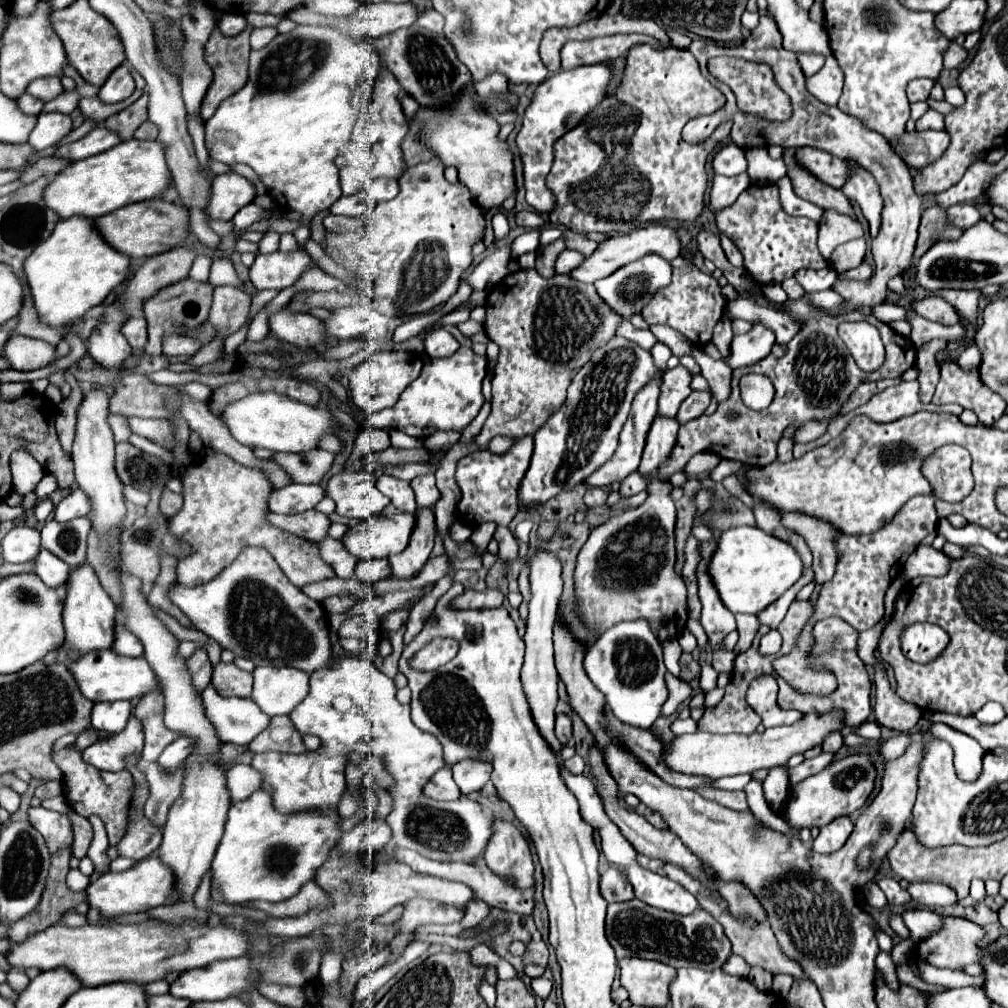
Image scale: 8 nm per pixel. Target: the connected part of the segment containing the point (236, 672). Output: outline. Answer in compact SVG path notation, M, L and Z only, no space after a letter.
M219 662L217 666L213 666L211 684L215 686L215 690L221 696L243 696L243 698L249 698L251 696L253 676L249 672L237 668L233 662L229 662L229 664Z

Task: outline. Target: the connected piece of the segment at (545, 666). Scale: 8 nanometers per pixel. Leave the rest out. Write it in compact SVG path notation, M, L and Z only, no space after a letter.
M539 552L531 562L529 580L531 580L533 596L529 602L529 622L527 622L527 632L525 632L527 650L525 650L523 670L521 670L521 682L523 682L523 690L531 706L533 720L539 726L541 736L557 750L557 756L559 756L561 744L553 734L555 704L557 704L557 670L553 664L553 624L555 624L555 614L557 614L557 600L563 590L559 560L549 552Z

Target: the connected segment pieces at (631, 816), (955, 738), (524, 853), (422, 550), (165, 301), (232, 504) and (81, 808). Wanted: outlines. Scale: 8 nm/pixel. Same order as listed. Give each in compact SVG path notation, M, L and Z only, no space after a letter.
M593 748L591 752L589 752L589 762L591 762L591 768L593 768L593 774L597 776L597 782L599 782L599 792L601 792L601 796L603 796L603 804L605 804L605 812L607 812L607 816L619 826L619 830L623 832L623 836L633 844L633 848L637 850L637 852L641 852L641 854L647 854L647 856L651 856L651 858L661 858L663 862L673 862L673 864L679 864L679 866L683 866L689 874L693 874L693 876L699 876L699 878L703 878L703 868L701 868L701 860L673 834L673 832L667 832L667 830L657 830L657 828L653 828L643 816L639 816L637 812L629 812L629 810L625 810L625 808L621 808L619 804L617 804L617 784L615 784L615 780L609 776L609 772L607 772L607 768L605 768L605 764L603 764L603 758L601 758L601 752L599 752L599 748Z
M933 724L927 732L935 734L935 738L939 738L939 740L945 740L951 744L951 748L955 752L955 770L957 770L959 778L975 780L975 776L979 776L979 768L981 768L985 750L981 748L981 744L977 740L973 740L971 736L957 732L945 724Z
M495 820L495 836L485 852L487 866L501 878L511 878L515 888L533 888L533 858L525 838L513 824Z
M417 508L415 528L413 528L409 546L399 554L389 556L395 578L411 578L419 572L419 568L427 562L427 558L431 554L435 532L437 532L437 528L435 528L433 510L431 508Z
M185 278L181 282L165 286L153 298L145 300L143 312L145 312L145 320L147 320L147 330L149 330L149 342L143 352L147 356L159 356L163 334L167 334L167 332L177 334L181 324L197 326L197 324L205 322L209 316L209 310L211 310L211 302L213 302L213 286L207 282L195 282L191 278Z
M215 452L187 468L181 482L183 508L169 520L169 532L181 542L189 542L195 548L195 554L179 560L175 568L179 584L199 586L209 582L227 568L245 546L265 546L289 582L299 588L335 576L335 570L323 562L317 542L269 524L267 500L273 492L273 484L263 470L243 466L227 454Z
M67 746L59 754L53 754L55 764L63 770L63 780L67 788L67 800L71 800L71 808L79 816L99 816L105 824L109 844L115 846L125 830L127 830L127 812L129 812L129 798L131 798L131 786L133 776L127 770L121 772L103 772L97 768L91 768L81 760L81 752Z

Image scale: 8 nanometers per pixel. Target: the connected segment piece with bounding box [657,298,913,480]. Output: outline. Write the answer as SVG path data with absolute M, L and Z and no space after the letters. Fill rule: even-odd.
M805 298L789 300L787 310L793 312L793 316L807 316L807 324L803 326L803 330L787 346L775 344L771 354L765 356L763 360L755 362L753 366L733 370L731 396L727 400L719 402L715 414L711 414L711 416L703 414L697 420L691 420L679 428L679 436L677 436L677 442L675 442L669 458L663 464L659 464L659 468L657 468L659 480L665 480L667 476L671 476L675 472L681 472L683 466L687 464L687 460L697 452L711 452L721 458L731 458L731 460L737 460L737 462L749 464L749 466L767 466L777 460L777 442L779 442L783 430L791 422L795 422L795 420L801 420L801 422L803 420L833 420L837 416L837 410L841 408L841 404L849 398L849 394L861 382L881 380L881 378L899 378L907 368L913 366L913 344L909 342L909 338L899 336L887 324L879 322L873 316L849 314L849 316L841 316L841 318L831 318L831 316L821 314L821 310L811 306ZM839 320L867 320L869 324L879 328L881 340L887 350L887 358L885 358L885 364L877 372L865 374L853 364L853 358L847 352L847 346L837 336ZM747 372L765 374L771 378L771 382L775 386L775 398L765 412L749 410L739 396L739 378ZM727 412L737 412L739 414L737 420L727 420Z

